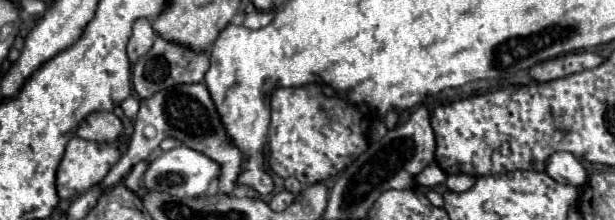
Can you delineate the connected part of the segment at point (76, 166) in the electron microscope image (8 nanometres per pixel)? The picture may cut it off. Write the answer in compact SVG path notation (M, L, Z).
M73 136L67 144L65 156L57 168L57 194L61 200L69 200L75 198L83 192L87 192L89 188L97 186L103 182L103 178L109 174L109 170L119 162L121 158L121 150L119 150L119 142L115 144L97 144L97 142L89 142L83 140L79 136Z

